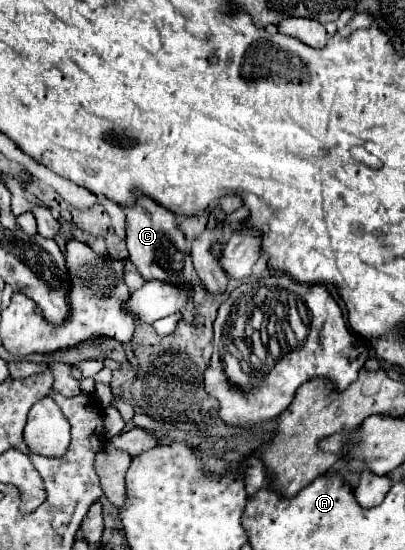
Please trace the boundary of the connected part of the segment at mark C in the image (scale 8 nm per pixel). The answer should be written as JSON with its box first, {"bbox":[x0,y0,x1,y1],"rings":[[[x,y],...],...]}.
{"bbox":[123,196,195,286],"rings":[[[139,196],[133,208],[123,208],[127,214],[127,250],[131,262],[145,280],[161,280],[175,286],[193,284],[195,270],[185,246],[185,236],[175,226],[175,214],[155,204],[151,198]]]}

